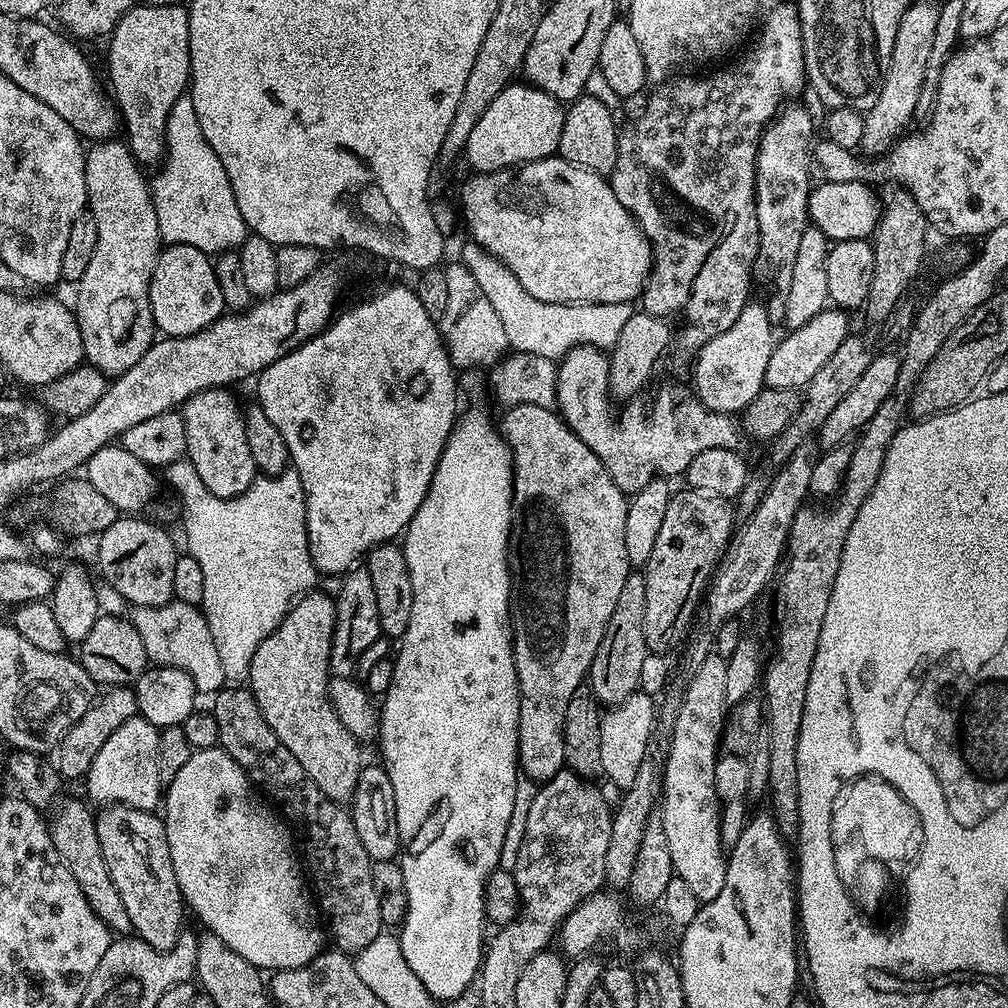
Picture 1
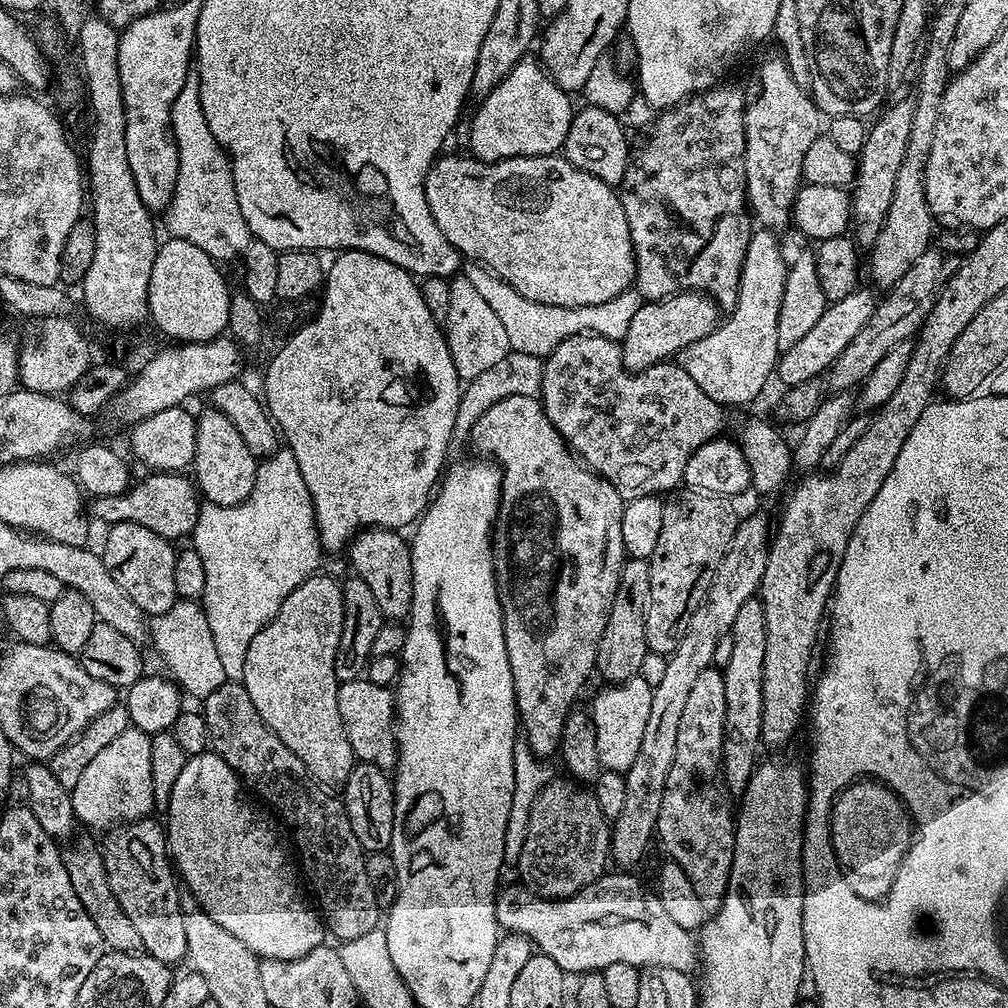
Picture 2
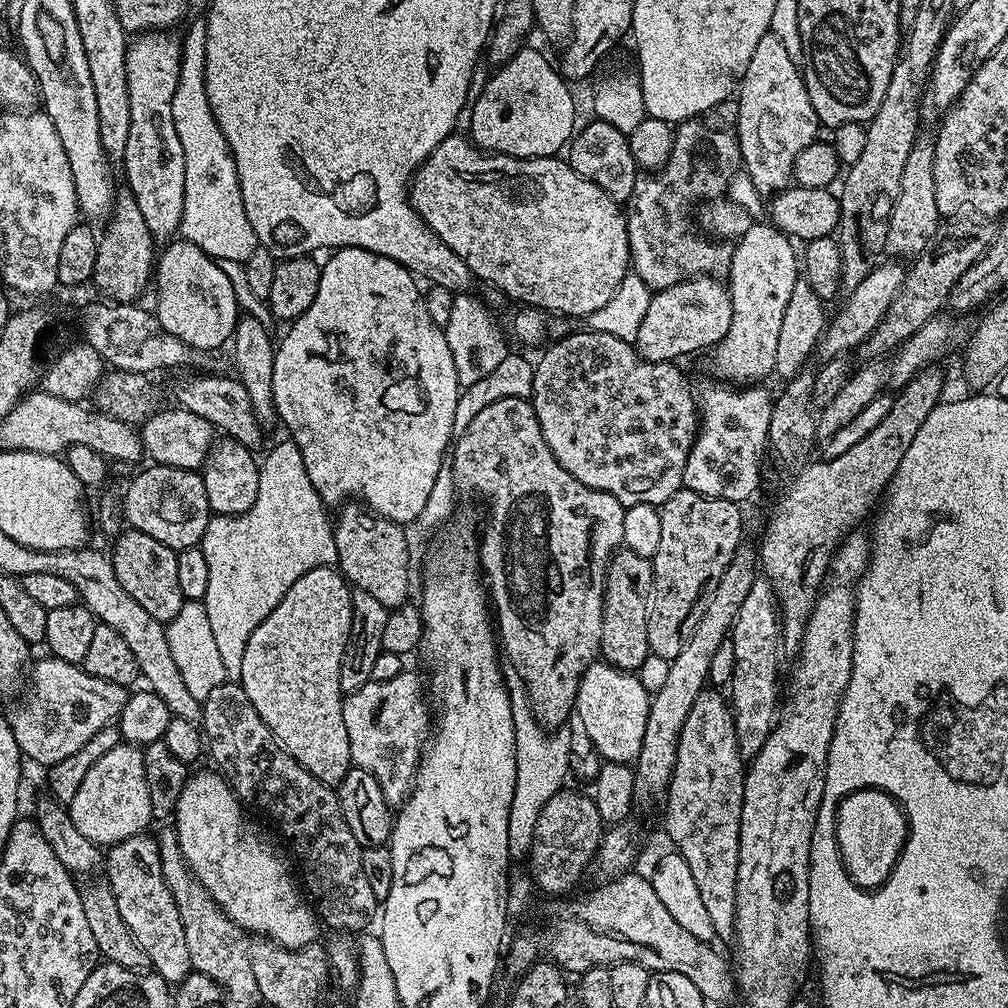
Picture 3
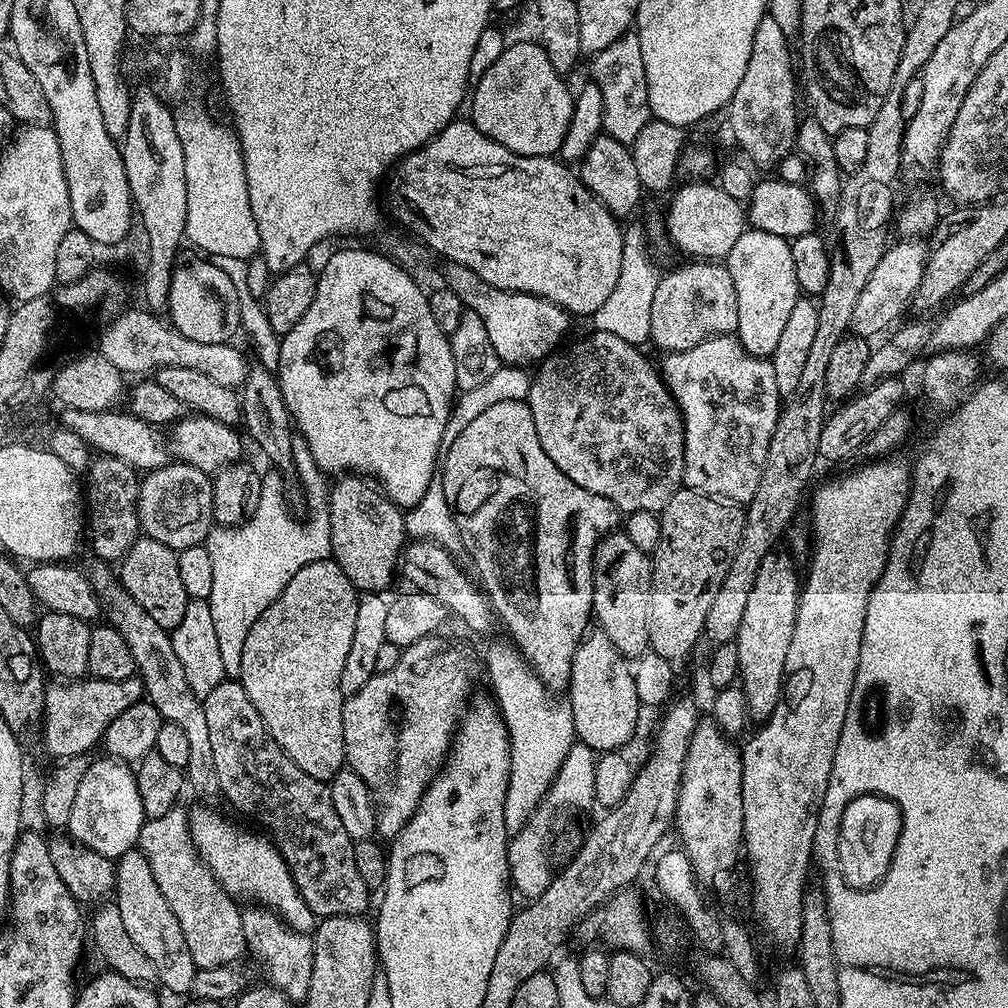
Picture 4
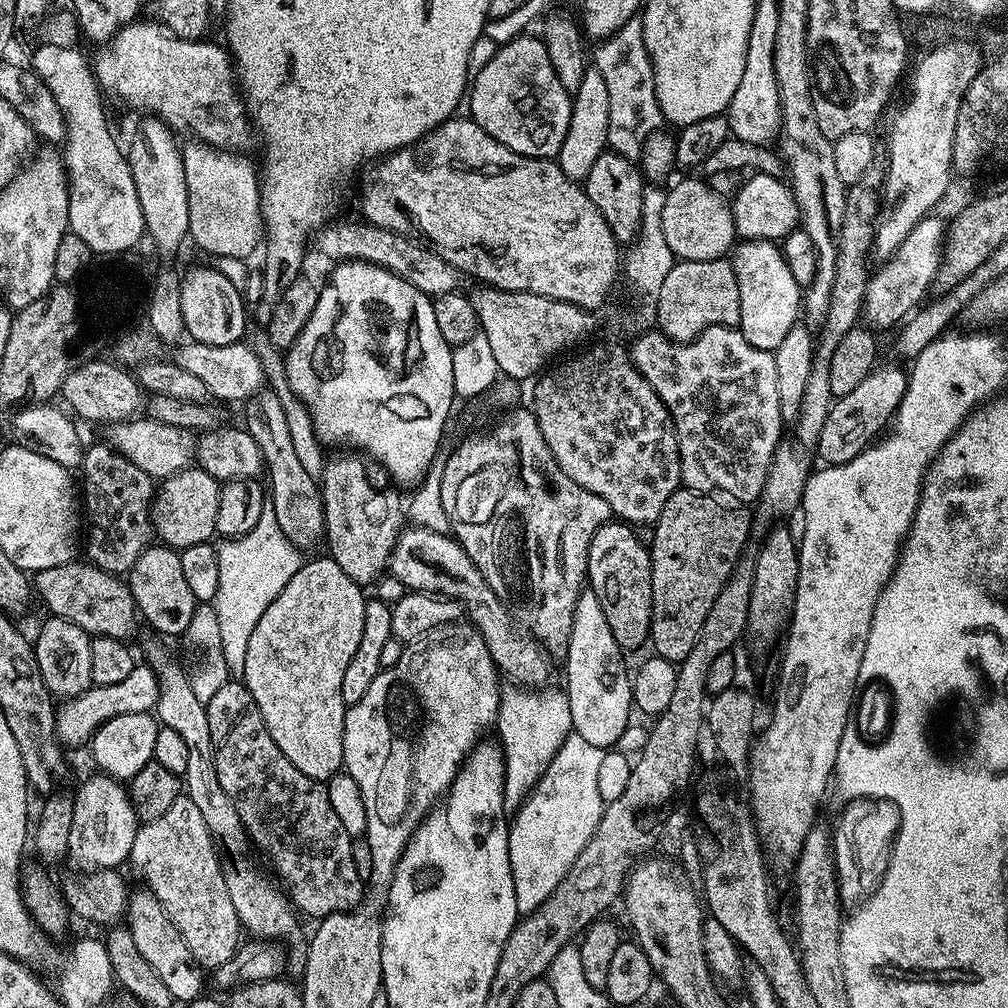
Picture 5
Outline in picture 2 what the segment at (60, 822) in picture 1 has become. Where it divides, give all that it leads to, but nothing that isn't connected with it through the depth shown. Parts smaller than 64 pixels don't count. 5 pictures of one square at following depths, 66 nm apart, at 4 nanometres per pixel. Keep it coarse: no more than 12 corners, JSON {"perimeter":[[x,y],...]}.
{"perimeter":[[84,836],[63,853],[66,874],[105,949],[139,953],[142,938],[118,906],[104,853]]}

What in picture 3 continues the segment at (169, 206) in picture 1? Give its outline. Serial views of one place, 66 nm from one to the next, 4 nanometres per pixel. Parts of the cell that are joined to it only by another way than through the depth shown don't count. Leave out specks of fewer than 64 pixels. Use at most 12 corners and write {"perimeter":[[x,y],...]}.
{"perimeter":[[207,19],[180,40],[172,99],[179,235],[217,262],[258,247],[206,98]]}

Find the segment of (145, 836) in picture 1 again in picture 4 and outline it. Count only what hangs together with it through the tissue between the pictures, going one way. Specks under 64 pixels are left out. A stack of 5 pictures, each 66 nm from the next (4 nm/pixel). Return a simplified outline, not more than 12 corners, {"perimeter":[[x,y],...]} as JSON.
{"perimeter":[[139,850],[114,867],[114,908],[159,987],[191,993],[197,966]]}

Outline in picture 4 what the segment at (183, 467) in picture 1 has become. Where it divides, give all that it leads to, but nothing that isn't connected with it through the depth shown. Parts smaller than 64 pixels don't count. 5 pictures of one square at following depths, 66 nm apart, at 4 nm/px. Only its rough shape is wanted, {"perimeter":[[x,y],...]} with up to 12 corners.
{"perimeter":[[302,434],[308,518],[261,479],[245,524],[213,527],[210,618],[225,677],[302,566],[331,557],[328,484]]}

